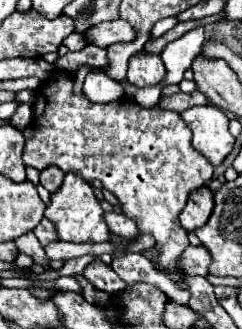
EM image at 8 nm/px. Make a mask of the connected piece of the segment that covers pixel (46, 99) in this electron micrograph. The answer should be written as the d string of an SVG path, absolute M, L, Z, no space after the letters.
M54 68L34 90L34 134L24 144L24 164L40 172L48 166L58 166L66 174L74 172L84 180L102 182L102 186L120 200L122 212L136 220L140 234L154 234L156 248L160 248L160 256L154 258L154 262L174 270L180 254L190 244L186 230L178 222L178 212L184 208L188 194L212 178L212 164L208 164L208 160L192 148L190 130L178 112L162 110L160 106L142 108L134 100L114 100L108 104L94 104L86 100L78 102L78 94L74 94L74 82L70 78L74 78L74 74Z

